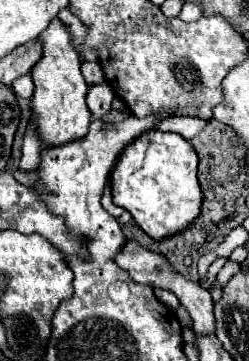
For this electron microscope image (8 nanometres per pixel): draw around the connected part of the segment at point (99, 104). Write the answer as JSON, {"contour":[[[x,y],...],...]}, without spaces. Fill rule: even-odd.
{"contour":[[[108,82],[90,86],[88,96],[86,96],[86,102],[88,102],[88,108],[90,108],[92,116],[94,116],[94,118],[102,118],[104,114],[108,114],[108,112],[110,112],[112,98],[114,98],[114,92],[112,92],[112,88],[108,86]]]}

